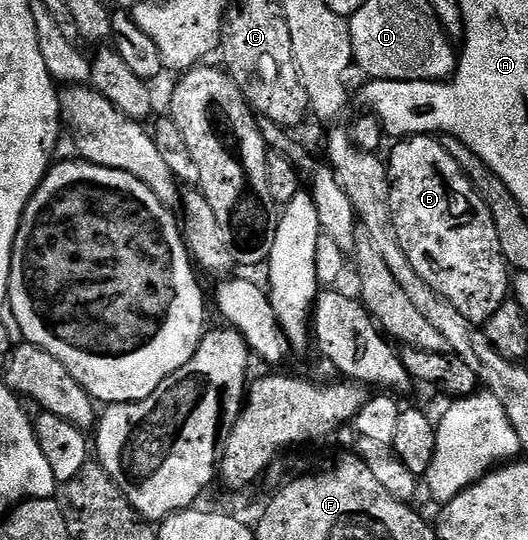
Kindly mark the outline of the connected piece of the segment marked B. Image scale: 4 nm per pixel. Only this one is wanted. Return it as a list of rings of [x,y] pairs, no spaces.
[[[411,135],[399,138],[395,143],[398,144],[390,151],[388,170],[390,173],[390,196],[392,197],[392,225],[396,225],[396,237],[400,237],[400,246],[404,248],[404,253],[408,253],[408,261],[412,261],[412,269],[416,269],[416,273],[420,273],[420,277],[432,287],[437,295],[446,299],[468,321],[484,325],[490,320],[492,313],[496,313],[496,309],[500,309],[500,305],[505,303],[511,294],[510,283],[512,287],[512,271],[507,267],[506,258],[500,249],[500,237],[496,237],[496,225],[492,213],[486,202],[480,197],[480,193],[470,183],[470,178],[462,172],[460,165],[456,165],[456,161],[452,161],[452,153],[448,153],[448,149],[444,149],[441,138],[432,135]]]

